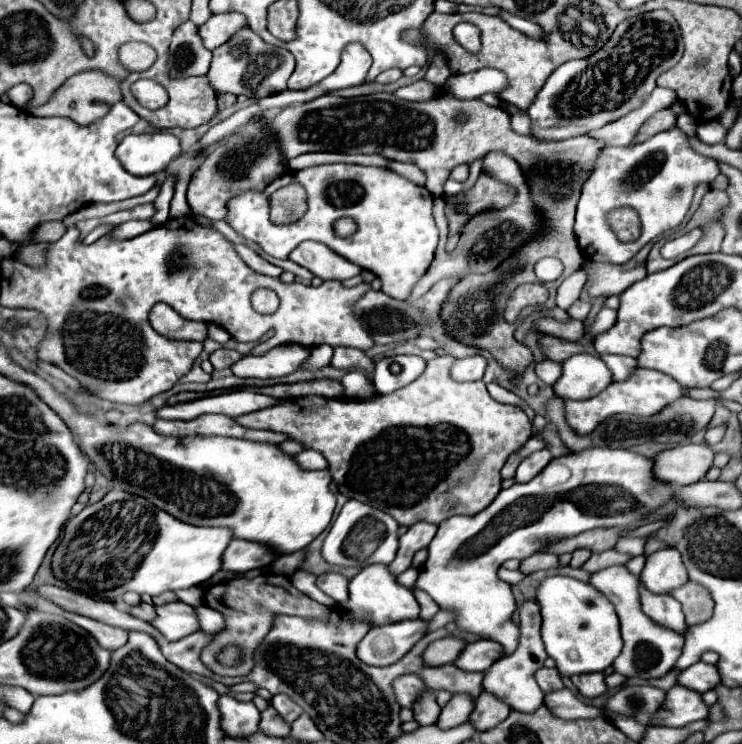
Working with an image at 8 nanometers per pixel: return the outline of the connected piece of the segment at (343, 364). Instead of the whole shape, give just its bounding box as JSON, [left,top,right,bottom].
[330,346,374,384]

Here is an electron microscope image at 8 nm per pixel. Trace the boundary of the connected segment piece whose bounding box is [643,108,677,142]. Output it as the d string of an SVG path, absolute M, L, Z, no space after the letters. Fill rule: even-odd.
M660 110L650 117L643 125L643 142L664 130L670 130L676 126L677 116L670 110Z

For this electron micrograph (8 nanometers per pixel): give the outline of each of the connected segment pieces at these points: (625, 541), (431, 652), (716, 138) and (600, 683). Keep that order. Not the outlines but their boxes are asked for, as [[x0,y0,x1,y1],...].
[[616,536,646,556],[424,636,466,666],[698,120,726,144],[572,672,608,698]]

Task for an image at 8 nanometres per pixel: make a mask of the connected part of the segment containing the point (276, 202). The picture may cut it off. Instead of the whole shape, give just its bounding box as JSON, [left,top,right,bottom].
[270,188,306,224]

